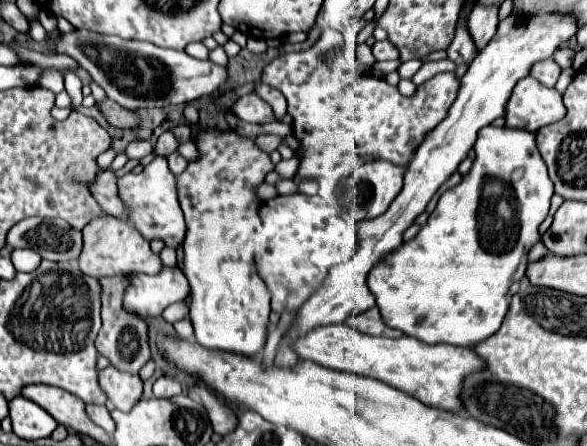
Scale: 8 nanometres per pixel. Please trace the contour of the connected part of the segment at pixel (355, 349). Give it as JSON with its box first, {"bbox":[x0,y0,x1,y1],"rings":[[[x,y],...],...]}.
{"bbox":[294,324,486,412],"rings":[[[346,324],[322,326],[310,330],[304,338],[294,344],[294,350],[300,358],[312,360],[324,368],[354,372],[360,376],[376,378],[392,388],[398,388],[428,406],[438,406],[440,410],[462,412],[462,402],[458,402],[458,394],[462,392],[462,378],[482,370],[486,362],[474,354],[474,348],[462,346],[426,346],[426,342],[418,342],[416,338],[402,336],[396,340],[376,338],[362,334]]]}

